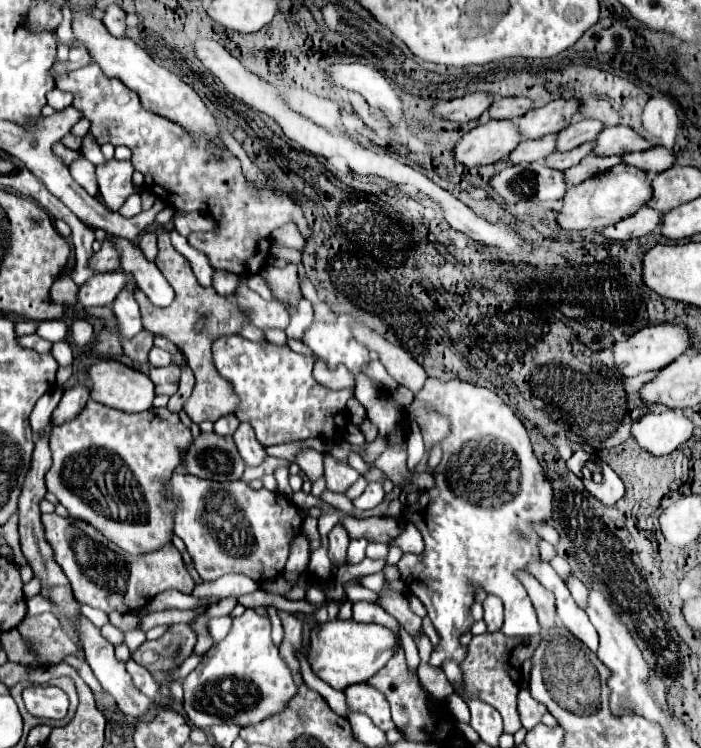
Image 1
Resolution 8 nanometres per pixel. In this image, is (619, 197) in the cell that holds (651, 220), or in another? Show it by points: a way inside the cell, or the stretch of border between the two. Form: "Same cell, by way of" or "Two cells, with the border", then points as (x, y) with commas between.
Two cells, with the border (616, 223), (633, 215), (633, 212), (645, 206)

